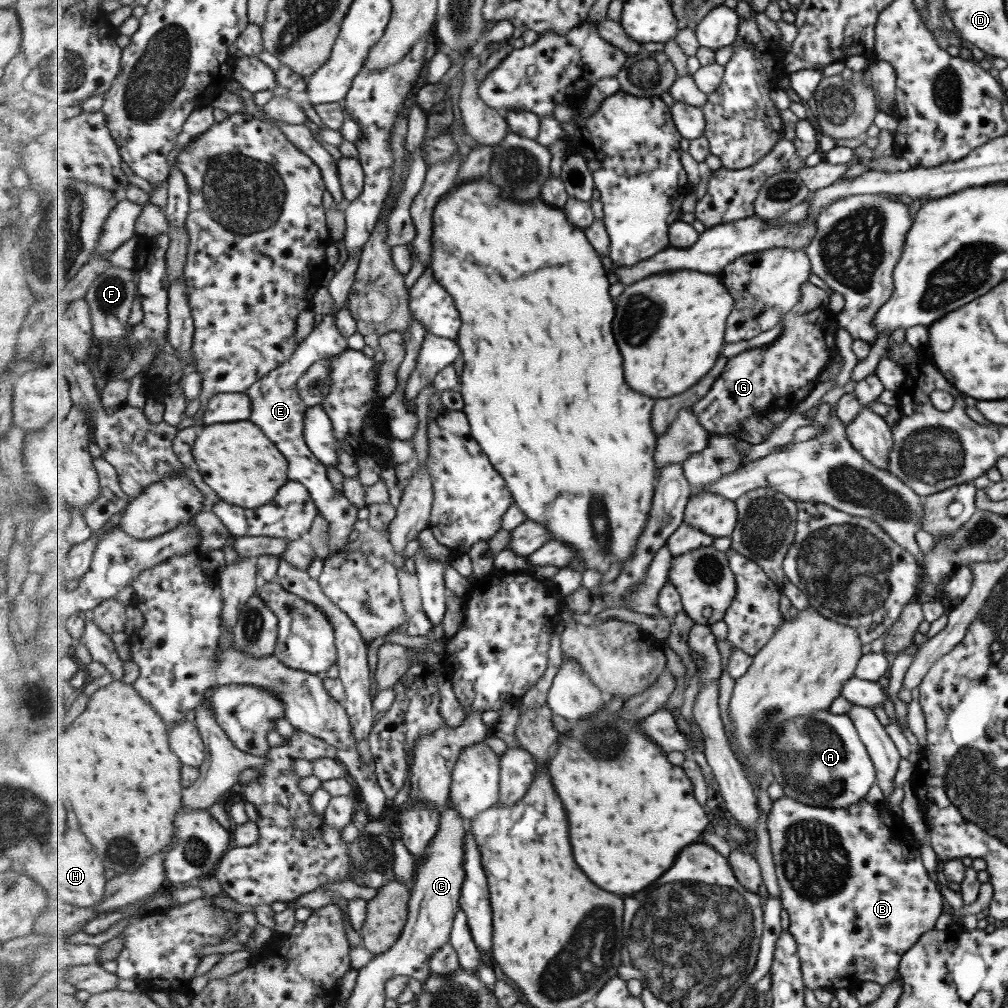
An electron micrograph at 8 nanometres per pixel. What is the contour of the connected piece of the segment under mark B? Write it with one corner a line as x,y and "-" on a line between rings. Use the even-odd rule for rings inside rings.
783,796
772,803
772,808
767,814
767,828
770,837
770,848
778,877
778,885
781,891
782,906
790,916
789,931
797,941
799,947
799,959
801,959
801,970
803,980
808,989
815,990
819,987
828,990
854,989
862,982
875,982
881,986
892,981
898,973
898,962
903,954
915,945
919,936
934,928
934,923
942,914
943,898
939,887
932,875
929,875
919,858
919,844
914,838
906,822
897,819
885,809
884,803
871,804
861,801
859,804
849,805
846,809
832,809
831,807
809,806
807,803
799,802
798,799

